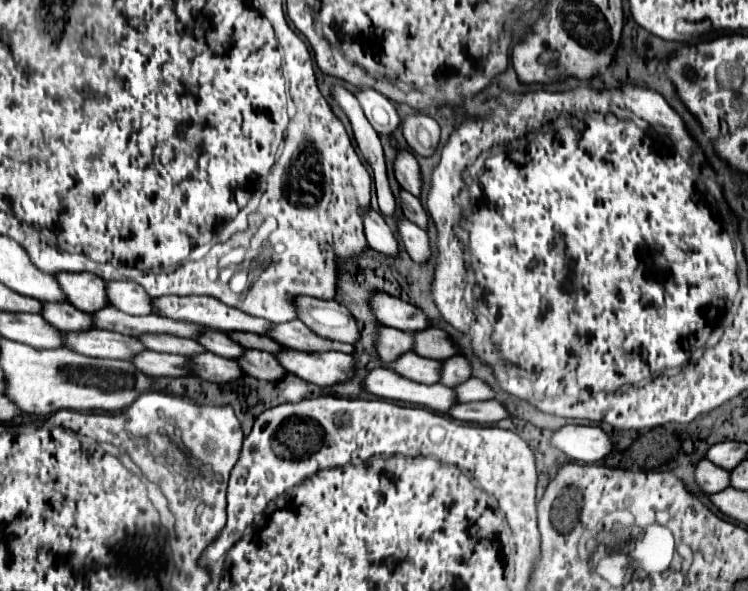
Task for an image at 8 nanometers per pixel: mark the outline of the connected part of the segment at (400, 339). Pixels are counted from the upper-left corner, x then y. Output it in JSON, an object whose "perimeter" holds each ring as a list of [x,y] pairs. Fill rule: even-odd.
{"perimeter":[[[377,326],[377,340],[375,350],[383,362],[393,362],[403,352],[411,350],[411,334],[405,334],[401,330],[393,330],[387,326]]]}

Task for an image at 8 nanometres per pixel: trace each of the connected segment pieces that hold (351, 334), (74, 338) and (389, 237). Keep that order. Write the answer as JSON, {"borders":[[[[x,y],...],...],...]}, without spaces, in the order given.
{"borders":[[[[297,296],[291,302],[295,306],[297,318],[321,338],[349,344],[353,344],[359,338],[353,316],[335,300]]],[[[83,330],[83,334],[71,334],[71,332],[61,332],[63,344],[83,356],[91,358],[131,358],[131,354],[139,354],[145,348],[141,342],[137,342],[131,336],[123,336],[117,332],[109,330]]],[[[361,208],[361,218],[363,218],[363,228],[369,246],[373,250],[393,256],[397,252],[397,238],[391,232],[391,228],[385,224],[383,216],[373,208]]]]}

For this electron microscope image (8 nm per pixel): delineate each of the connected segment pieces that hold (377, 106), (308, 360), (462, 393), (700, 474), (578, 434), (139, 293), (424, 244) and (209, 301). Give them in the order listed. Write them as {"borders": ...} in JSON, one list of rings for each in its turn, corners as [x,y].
{"borders":[[[[363,88],[355,94],[367,120],[379,134],[391,134],[399,126],[399,114],[389,98],[373,88]]],[[[281,348],[273,356],[279,360],[279,364],[289,374],[295,374],[295,376],[307,380],[307,382],[317,384],[317,386],[331,386],[331,384],[339,384],[339,382],[345,382],[345,380],[351,378],[349,370],[353,366],[353,356],[345,354],[345,352],[335,352],[335,350],[329,350],[329,352],[303,352],[303,350],[293,350],[293,348]]],[[[469,378],[467,382],[453,388],[457,402],[473,402],[473,400],[489,400],[493,398],[493,390],[479,378]]],[[[705,458],[695,466],[695,482],[699,484],[703,494],[715,494],[729,486],[727,470],[707,462]]],[[[567,424],[551,434],[549,444],[561,450],[567,458],[585,464],[597,462],[611,452],[609,436],[597,426]]],[[[107,282],[105,290],[107,290],[109,304],[125,314],[143,316],[153,312],[151,298],[135,282]]],[[[407,218],[397,220],[397,230],[399,230],[399,238],[401,238],[405,250],[409,252],[409,256],[415,262],[425,262],[431,254],[427,232],[423,228],[419,228],[415,222],[407,220]]],[[[161,296],[153,300],[153,308],[157,316],[163,318],[171,318],[171,320],[181,320],[181,322],[191,322],[191,324],[199,324],[211,330],[219,330],[219,332],[231,332],[231,330],[239,330],[239,332],[253,332],[253,334],[263,334],[269,326],[267,320],[263,318],[255,318],[249,316],[241,310],[229,308],[223,302],[211,298],[211,296]]]]}

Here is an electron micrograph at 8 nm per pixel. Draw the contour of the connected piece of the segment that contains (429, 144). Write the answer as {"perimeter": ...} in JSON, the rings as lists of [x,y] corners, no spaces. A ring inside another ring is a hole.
{"perimeter":[[[421,112],[409,114],[405,116],[405,120],[401,120],[401,130],[407,144],[417,154],[431,156],[435,152],[441,130],[439,130],[439,124],[431,116],[421,114]]]}

